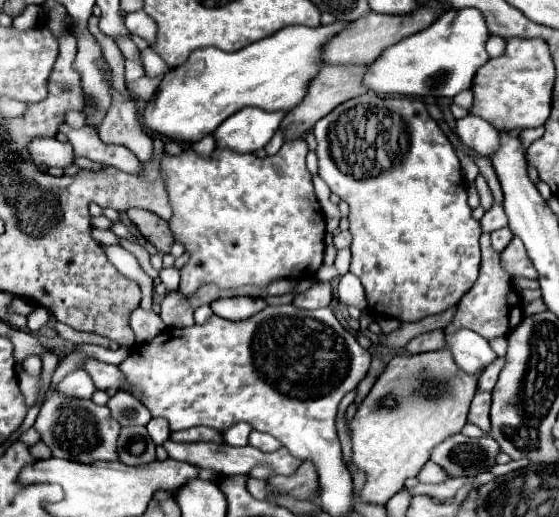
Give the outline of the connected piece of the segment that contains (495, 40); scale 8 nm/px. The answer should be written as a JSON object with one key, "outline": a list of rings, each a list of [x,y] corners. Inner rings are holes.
{"outline":[[[499,36],[490,37],[486,43],[486,50],[490,58],[496,58],[501,56],[505,51],[505,47],[505,40],[500,38]]]}

